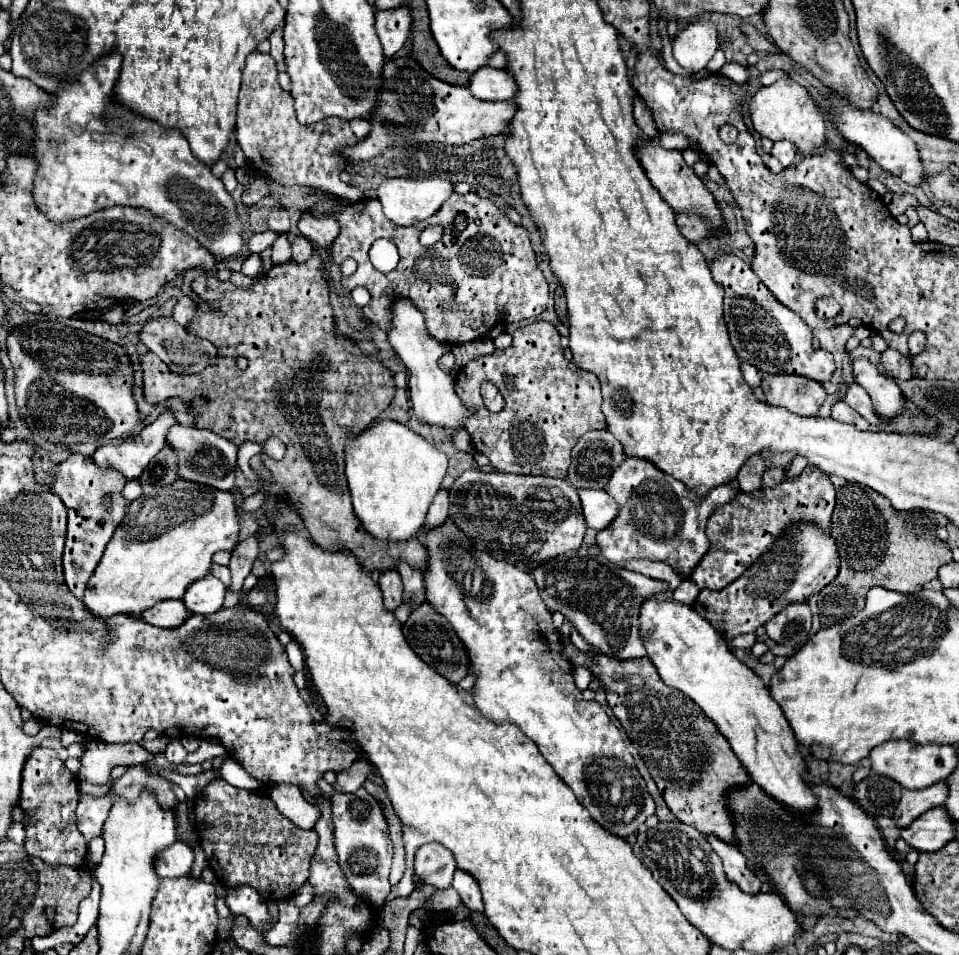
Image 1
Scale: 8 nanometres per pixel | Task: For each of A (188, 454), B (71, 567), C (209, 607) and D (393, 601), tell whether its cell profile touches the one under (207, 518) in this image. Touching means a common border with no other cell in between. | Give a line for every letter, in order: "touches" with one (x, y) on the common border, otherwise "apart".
A: touches (207, 485)
B: touches (104, 549)
C: touches (191, 584)
D: apart

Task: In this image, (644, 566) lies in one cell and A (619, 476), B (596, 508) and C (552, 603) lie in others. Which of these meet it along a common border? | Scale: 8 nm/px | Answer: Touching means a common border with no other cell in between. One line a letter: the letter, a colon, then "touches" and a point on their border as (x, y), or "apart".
A: touches (658, 562)
B: apart
C: touches (649, 576)

